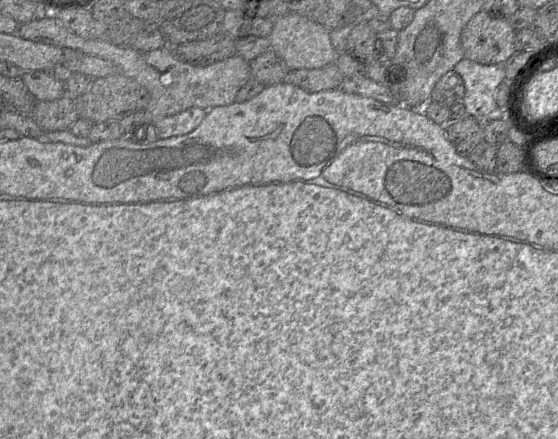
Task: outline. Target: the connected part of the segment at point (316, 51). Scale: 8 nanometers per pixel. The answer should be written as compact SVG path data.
M289 14L276 19L269 40L271 50L290 70L321 68L335 62L337 57L337 50L331 42L330 30L298 14Z

